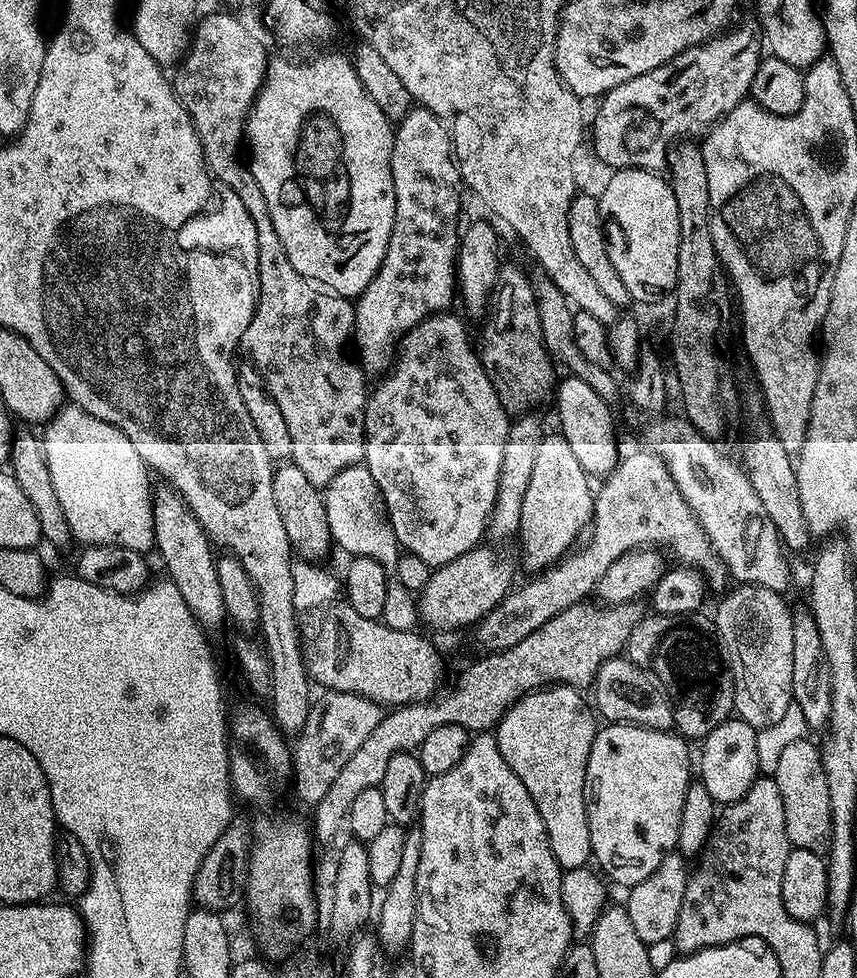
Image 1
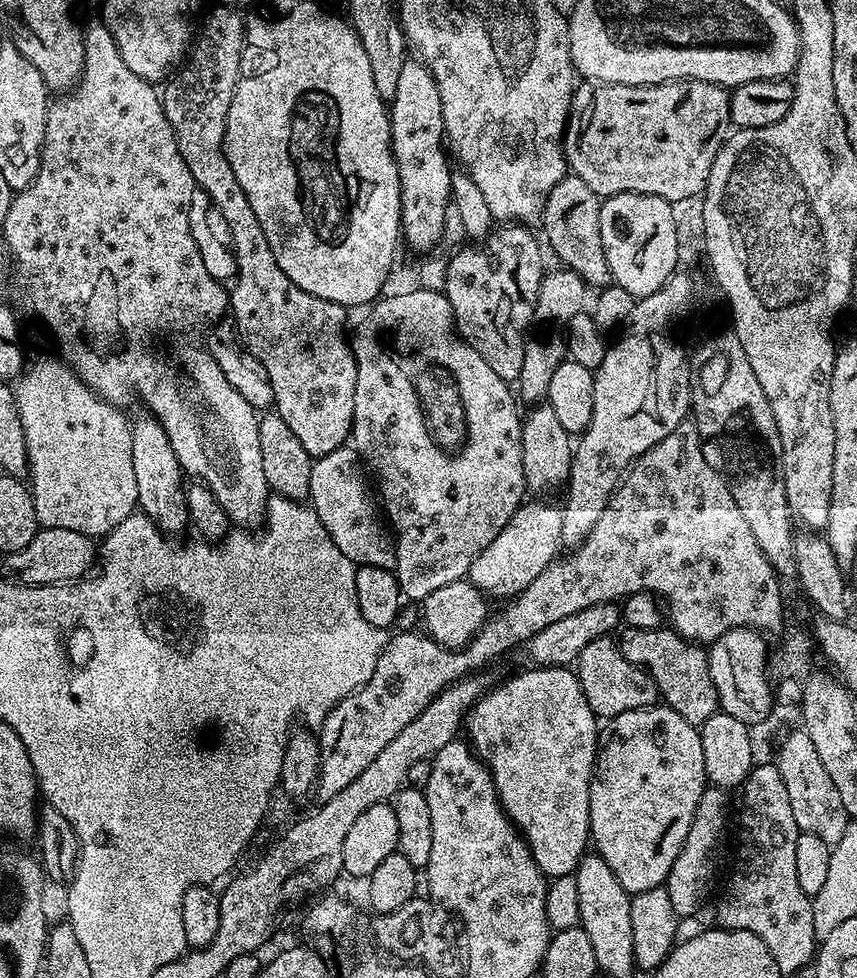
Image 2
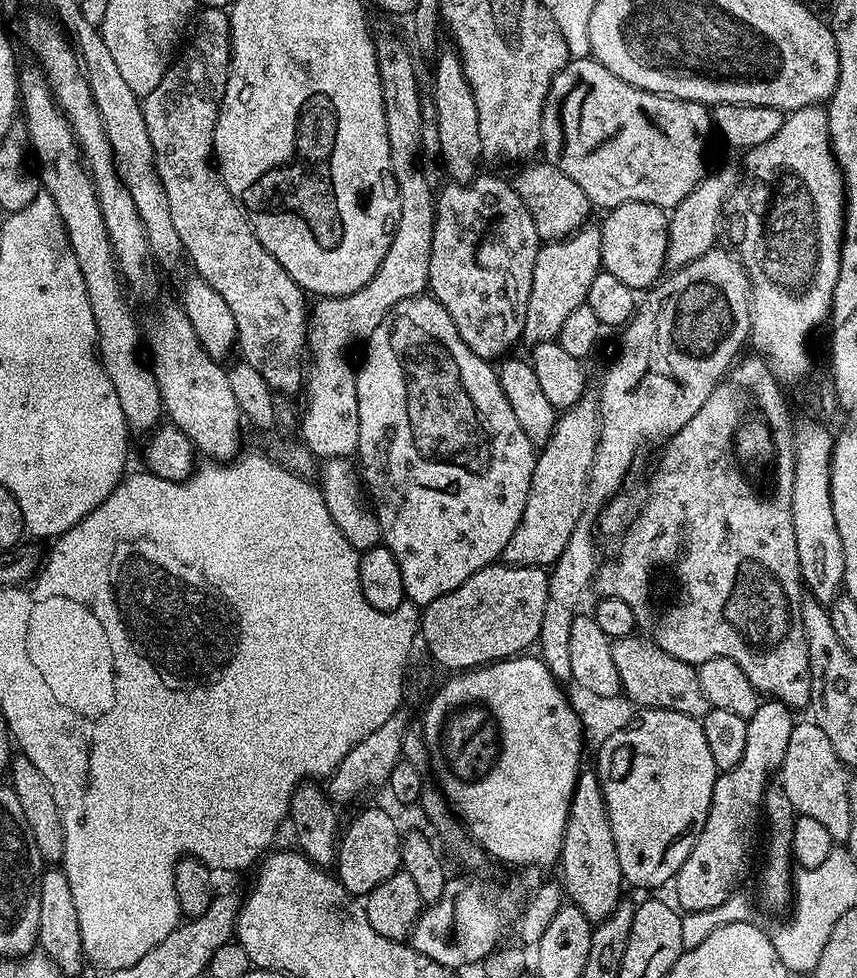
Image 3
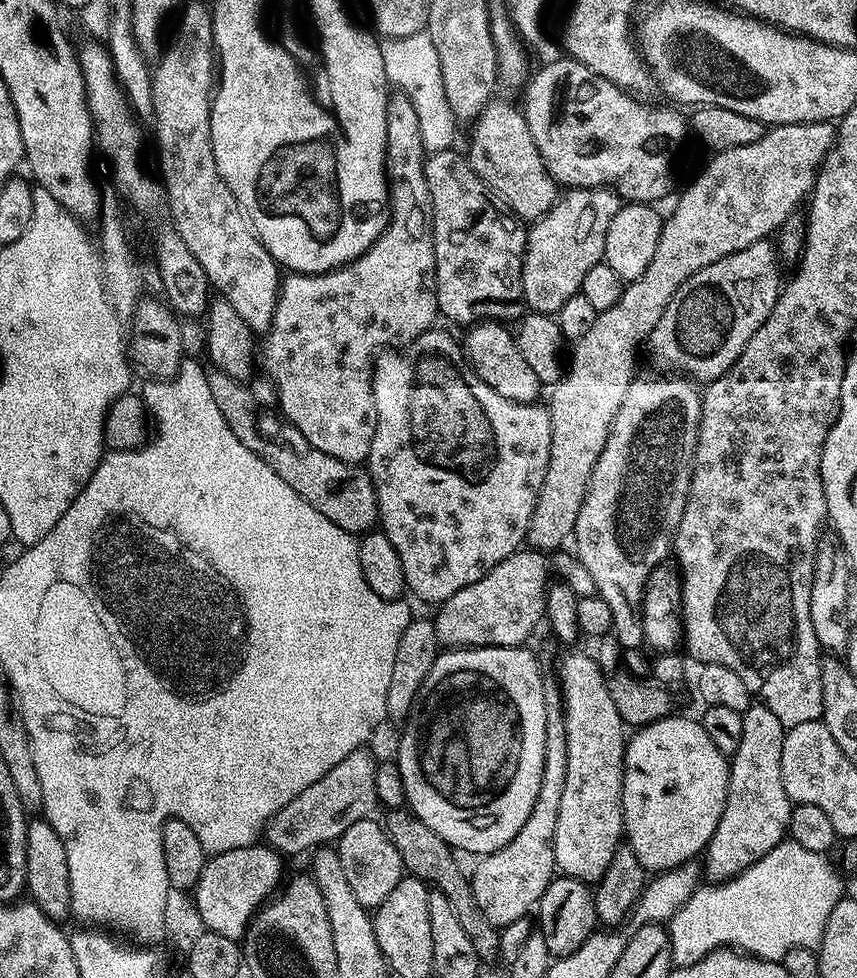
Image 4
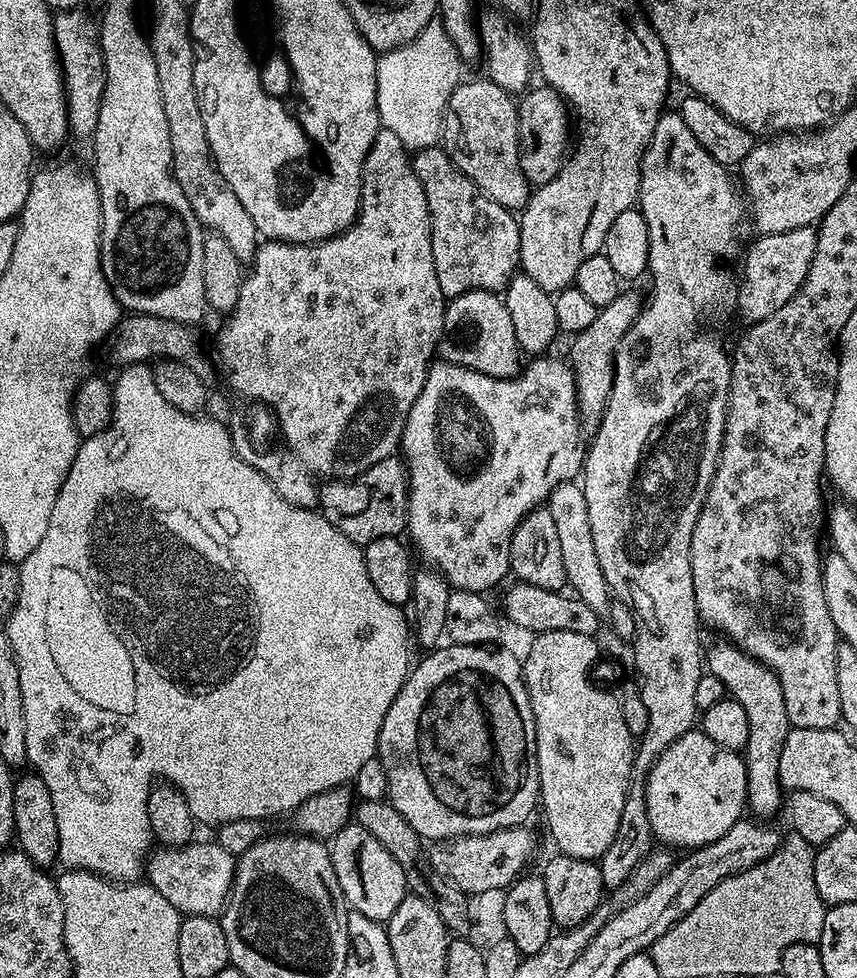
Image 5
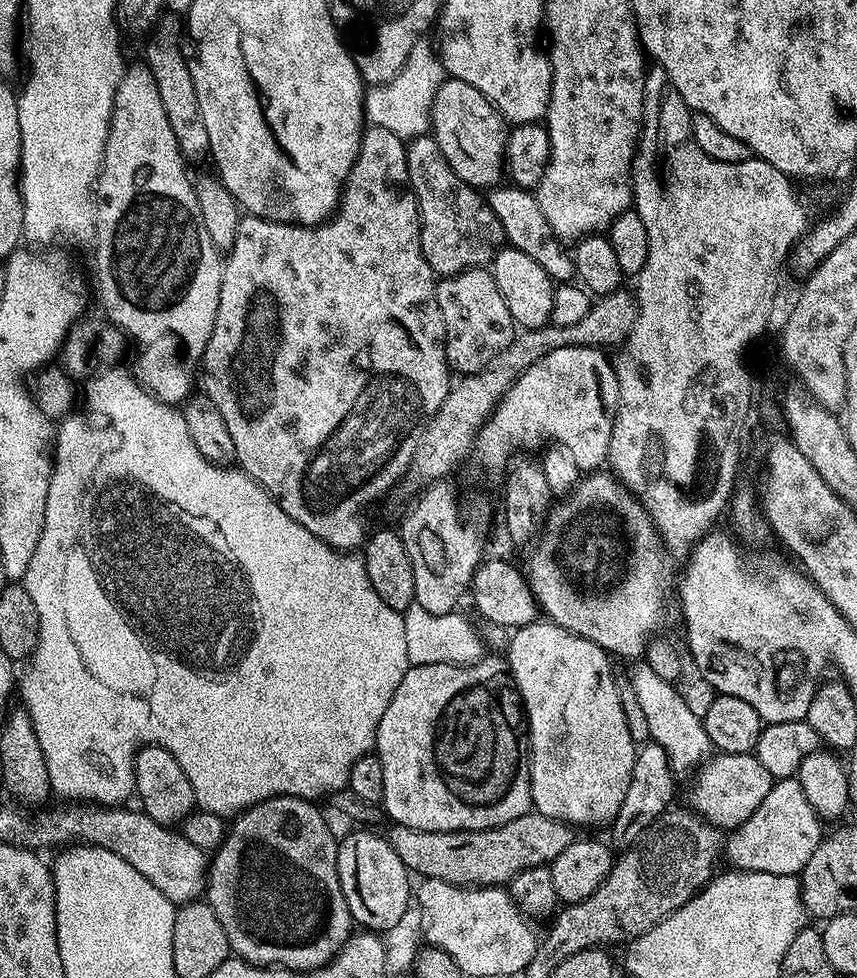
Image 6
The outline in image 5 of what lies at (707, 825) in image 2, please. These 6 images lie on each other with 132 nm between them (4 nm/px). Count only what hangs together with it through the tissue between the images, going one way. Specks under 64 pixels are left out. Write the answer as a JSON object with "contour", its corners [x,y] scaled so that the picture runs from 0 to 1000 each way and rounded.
{"contour":[[[840,652],[837,655],[837,658],[827,657],[824,663],[825,686],[844,697],[846,709],[863,719],[866,726],[870,726],[870,735],[875,738],[875,755],[866,770],[868,782],[873,784],[872,829],[882,836],[901,836],[896,834],[909,831],[912,826],[908,763],[915,760],[922,747],[912,701],[893,679],[886,679],[879,671],[870,670],[853,654]]]}

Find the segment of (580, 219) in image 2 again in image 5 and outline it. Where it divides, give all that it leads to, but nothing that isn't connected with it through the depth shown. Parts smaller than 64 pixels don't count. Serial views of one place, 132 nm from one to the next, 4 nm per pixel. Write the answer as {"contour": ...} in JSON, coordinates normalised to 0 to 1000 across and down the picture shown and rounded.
{"contour":[[[568,80],[543,81],[530,92],[530,96],[525,96],[523,111],[518,115],[516,147],[539,179],[553,185],[557,192],[572,203],[594,215],[615,213],[616,201],[621,199],[623,192],[609,178],[607,169],[607,112],[599,95]]]}

